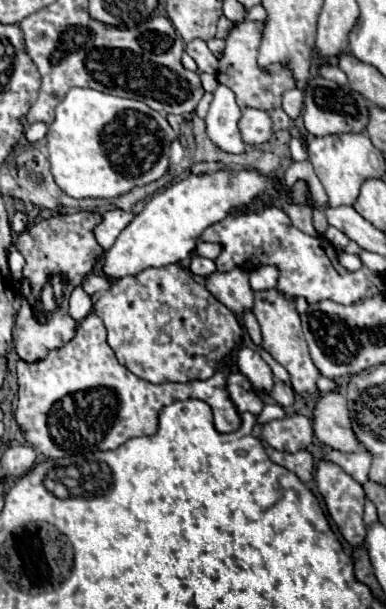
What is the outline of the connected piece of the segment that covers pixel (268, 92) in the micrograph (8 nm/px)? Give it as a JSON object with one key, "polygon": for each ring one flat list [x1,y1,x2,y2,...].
{"polygon":[[260,21,236,23,226,37,226,49,224,49,220,63,218,63,216,79,236,93,236,103,240,109,246,109,246,107,254,107,254,109,262,109,262,111,278,109,280,101,282,101,282,93,286,89,296,87,294,75,290,73,286,63,270,65,266,69,258,67,256,57,258,57,262,29,264,29,264,23,260,23]]}

